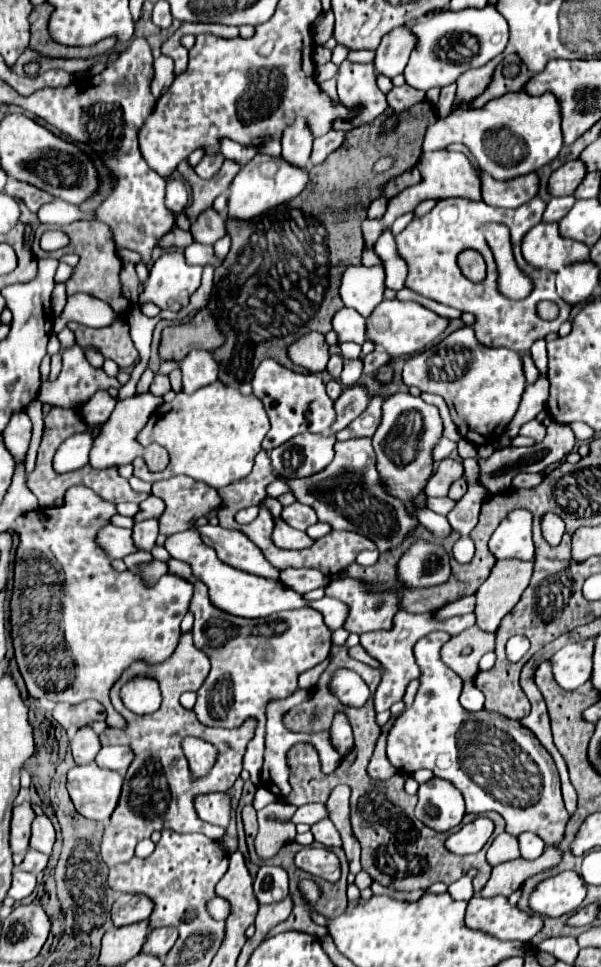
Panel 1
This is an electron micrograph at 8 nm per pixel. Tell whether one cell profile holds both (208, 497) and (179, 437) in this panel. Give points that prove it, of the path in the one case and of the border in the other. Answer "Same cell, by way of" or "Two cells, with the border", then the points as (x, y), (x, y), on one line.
Two cells, with the border (151, 483), (184, 475), (197, 481), (205, 482), (208, 486), (218, 489)

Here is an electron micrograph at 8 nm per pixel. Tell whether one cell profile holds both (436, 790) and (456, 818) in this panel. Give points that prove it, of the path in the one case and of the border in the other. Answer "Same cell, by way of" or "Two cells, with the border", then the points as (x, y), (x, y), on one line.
Same cell, by way of (449, 805)

